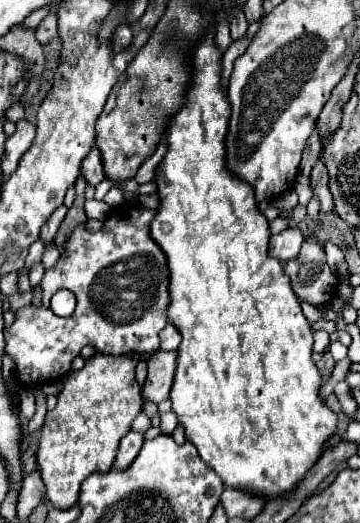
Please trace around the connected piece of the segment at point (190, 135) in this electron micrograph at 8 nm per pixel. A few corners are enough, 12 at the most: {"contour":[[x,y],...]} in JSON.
{"contour":[[215,26],[155,172],[173,412],[223,486],[337,434],[313,332],[223,166]]}

